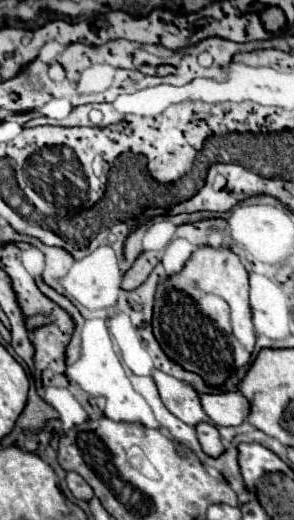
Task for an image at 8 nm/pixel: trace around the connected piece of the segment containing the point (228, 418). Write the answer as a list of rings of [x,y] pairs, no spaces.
[[[238,390],[200,394],[200,404],[216,426],[238,426],[250,412],[250,402]]]

